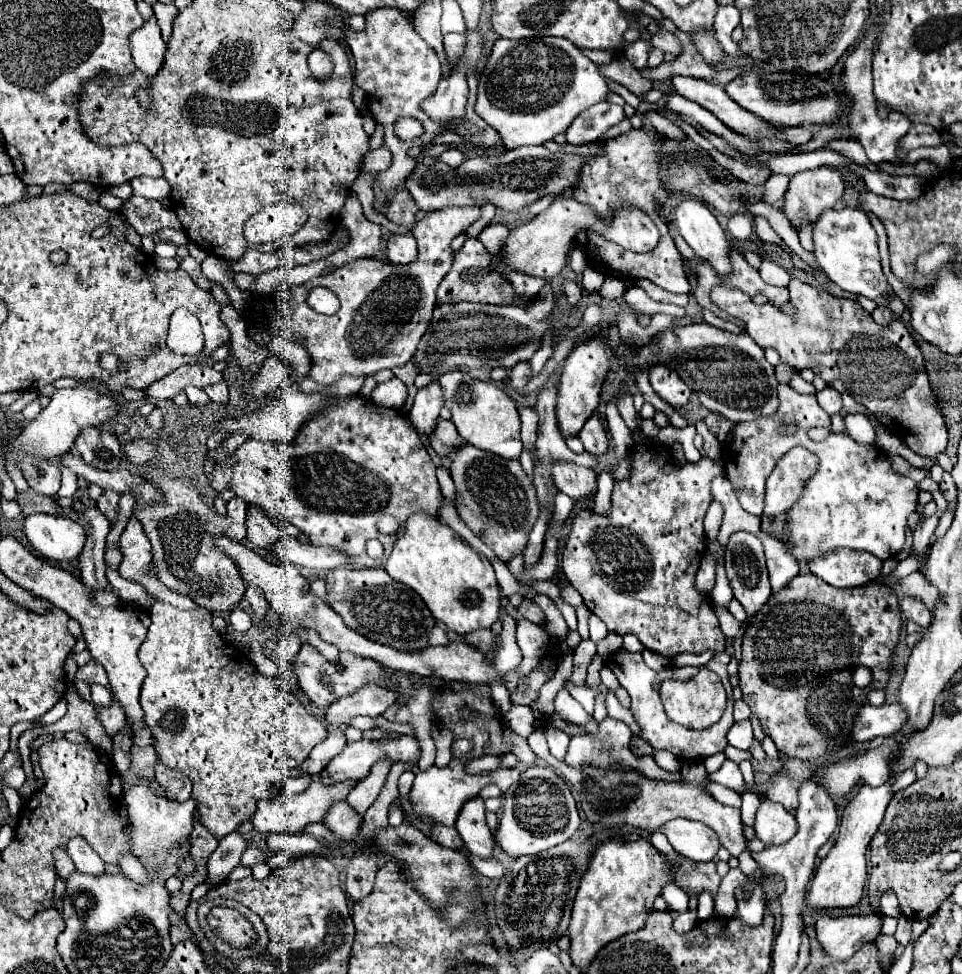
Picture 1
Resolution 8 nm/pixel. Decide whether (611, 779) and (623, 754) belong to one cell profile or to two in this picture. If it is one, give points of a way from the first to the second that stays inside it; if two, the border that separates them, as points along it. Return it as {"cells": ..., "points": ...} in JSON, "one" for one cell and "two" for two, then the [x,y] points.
{"cells":"two","points":[[568,765],[571,766],[571,768],[582,768],[585,766],[601,767],[602,769],[619,767]]}

